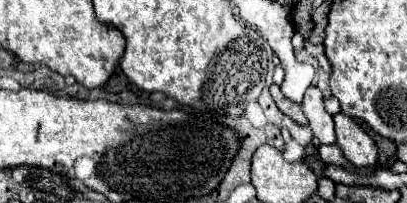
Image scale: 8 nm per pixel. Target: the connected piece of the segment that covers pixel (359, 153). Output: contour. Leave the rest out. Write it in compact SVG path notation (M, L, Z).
M339 112L335 118L337 146L343 156L357 168L369 168L377 162L377 146L375 140L349 116Z

